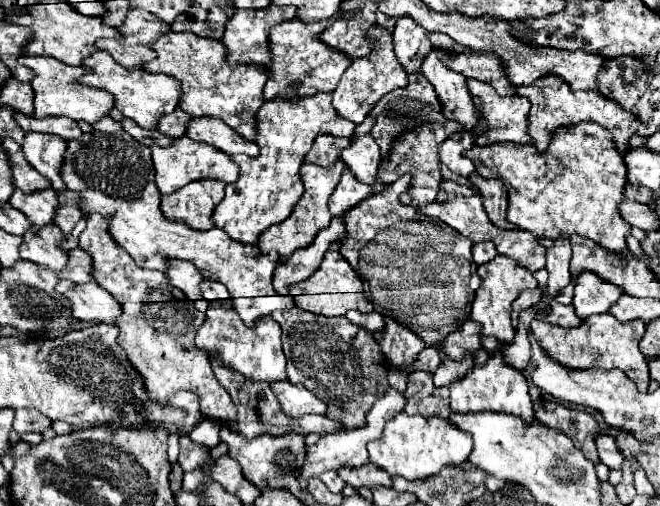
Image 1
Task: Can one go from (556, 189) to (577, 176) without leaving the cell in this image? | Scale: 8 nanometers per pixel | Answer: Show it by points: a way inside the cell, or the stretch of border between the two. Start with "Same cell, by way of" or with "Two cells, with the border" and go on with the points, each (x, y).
Same cell, by way of (566, 179)

